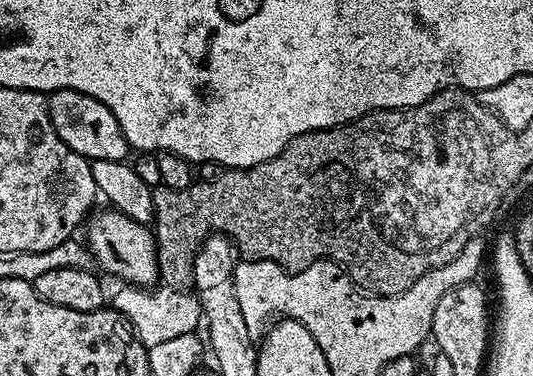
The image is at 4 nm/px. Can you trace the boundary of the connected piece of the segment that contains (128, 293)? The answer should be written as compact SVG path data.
M129 284L120 288L122 289L115 296L113 293L111 297L111 307L127 320L135 337L147 349L177 336L183 336L190 332L195 333L201 325L202 306L199 304L197 295L191 291L167 286L146 289Z

